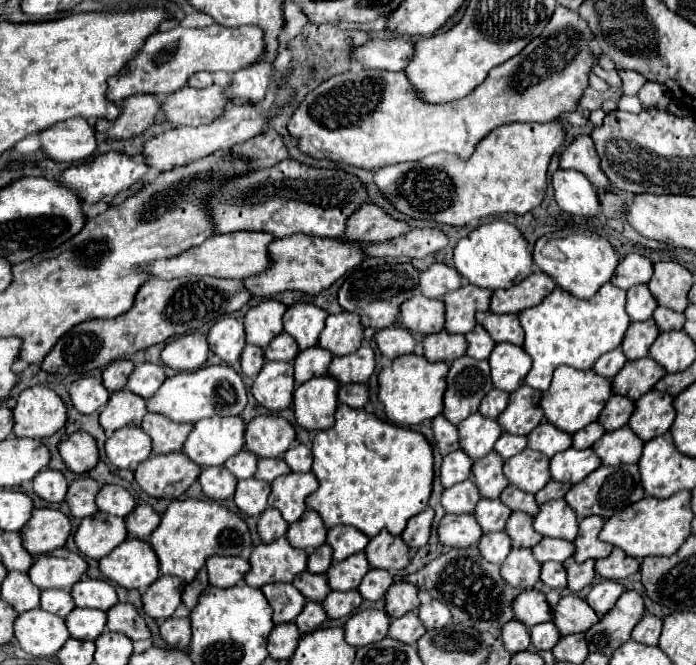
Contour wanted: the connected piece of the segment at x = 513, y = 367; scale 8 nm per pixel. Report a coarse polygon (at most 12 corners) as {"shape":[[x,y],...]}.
{"shape":[[496,344],[488,364],[492,384],[514,392],[532,362],[514,344]]}

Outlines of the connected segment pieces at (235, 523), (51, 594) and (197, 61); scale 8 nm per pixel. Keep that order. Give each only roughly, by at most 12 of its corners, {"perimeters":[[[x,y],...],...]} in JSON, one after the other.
{"perimeters":[[[172,500],[148,538],[160,574],[192,582],[208,556],[246,556],[244,520]],[[46,590],[40,608],[64,618],[74,608],[68,590]],[[258,26],[174,28],[152,36],[108,98],[168,96],[188,76],[238,72],[266,52]]]}

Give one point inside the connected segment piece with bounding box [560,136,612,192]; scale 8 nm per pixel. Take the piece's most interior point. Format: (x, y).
(581, 155)

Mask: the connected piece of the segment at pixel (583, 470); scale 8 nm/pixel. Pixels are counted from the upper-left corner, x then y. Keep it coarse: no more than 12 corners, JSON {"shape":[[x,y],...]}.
{"shape":[[568,448],[550,458],[556,482],[578,484],[598,466],[588,450]]}

